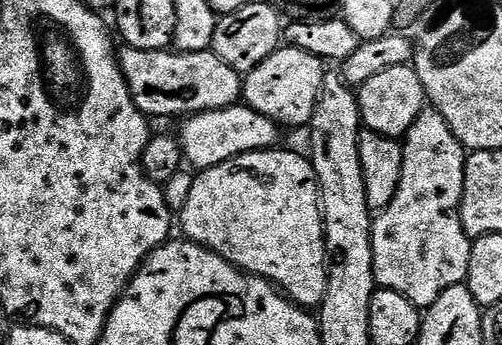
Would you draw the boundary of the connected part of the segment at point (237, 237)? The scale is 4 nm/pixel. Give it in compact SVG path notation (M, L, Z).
M282 151L249 152L228 162L220 162L220 166L201 169L194 177L188 202L184 202L180 213L181 235L193 244L220 254L220 258L243 272L270 281L284 290L299 308L314 310L321 305L328 290L326 231L322 225L318 183L314 167L303 153L301 156L298 152Z

